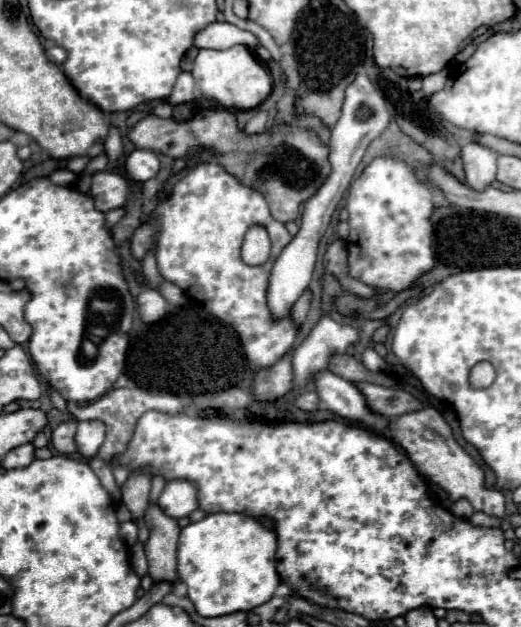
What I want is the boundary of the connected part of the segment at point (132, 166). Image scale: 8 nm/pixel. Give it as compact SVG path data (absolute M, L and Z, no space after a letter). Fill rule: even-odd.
M135 149L125 157L125 169L127 175L139 183L151 179L157 175L159 171L159 159L153 151L145 151L145 149Z

